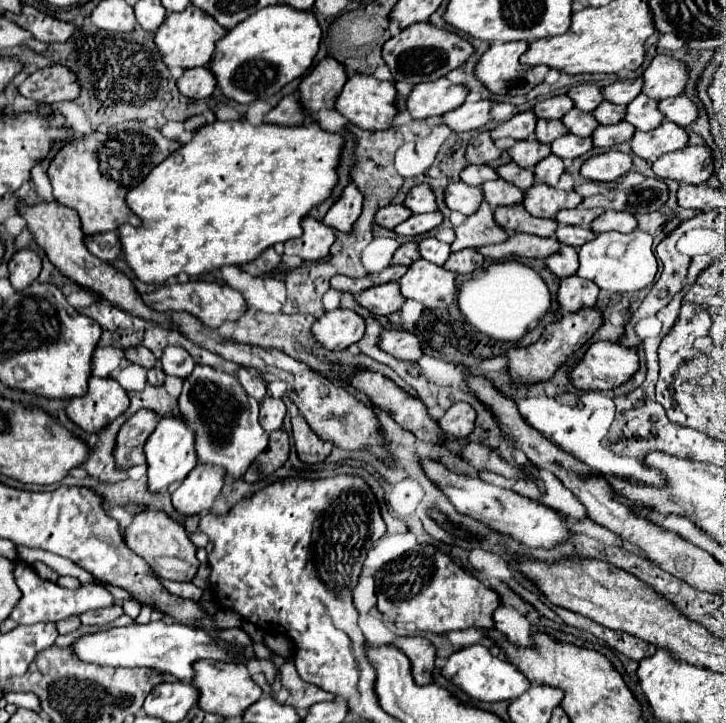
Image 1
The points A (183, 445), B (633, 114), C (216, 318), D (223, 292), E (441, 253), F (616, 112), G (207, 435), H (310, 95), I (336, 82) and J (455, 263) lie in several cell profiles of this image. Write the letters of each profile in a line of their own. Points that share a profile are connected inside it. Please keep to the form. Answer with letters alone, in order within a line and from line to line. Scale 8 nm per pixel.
A
B
C D
E
F
G
H I
J

